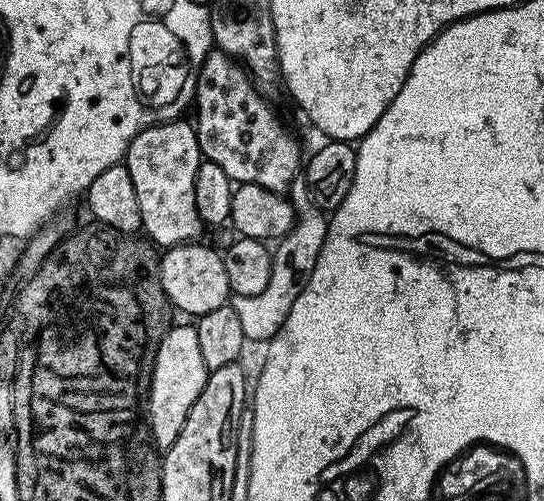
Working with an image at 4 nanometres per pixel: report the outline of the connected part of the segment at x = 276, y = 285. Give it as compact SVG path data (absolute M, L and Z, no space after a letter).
M300 173L292 181L288 198L294 205L294 224L290 232L277 240L272 251L272 277L268 277L268 289L256 293L256 297L234 295L232 306L240 325L244 329L244 337L251 344L262 343L274 339L280 333L284 321L288 321L288 313L292 313L292 305L300 293L308 285L308 277L312 277L312 269L316 269L316 261L320 258L320 249L324 249L324 237L328 237L330 220L327 212L322 211L308 193L305 174Z

